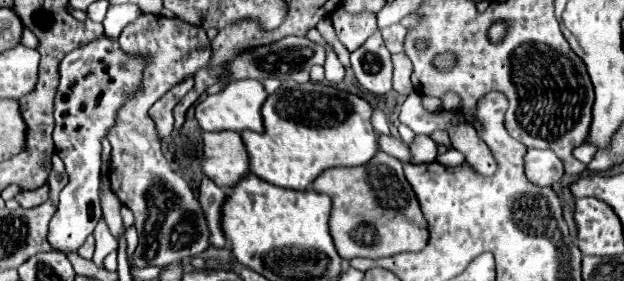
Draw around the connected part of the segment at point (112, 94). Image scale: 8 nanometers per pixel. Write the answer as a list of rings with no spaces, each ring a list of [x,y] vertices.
[[[100,37],[98,41],[68,53],[60,65],[60,85],[54,97],[54,145],[58,157],[66,165],[70,183],[60,193],[60,203],[48,229],[48,243],[58,253],[68,255],[78,251],[102,217],[98,199],[100,139],[114,125],[116,111],[122,107],[126,97],[138,89],[142,67],[142,61],[126,55],[118,43],[108,37]]]

